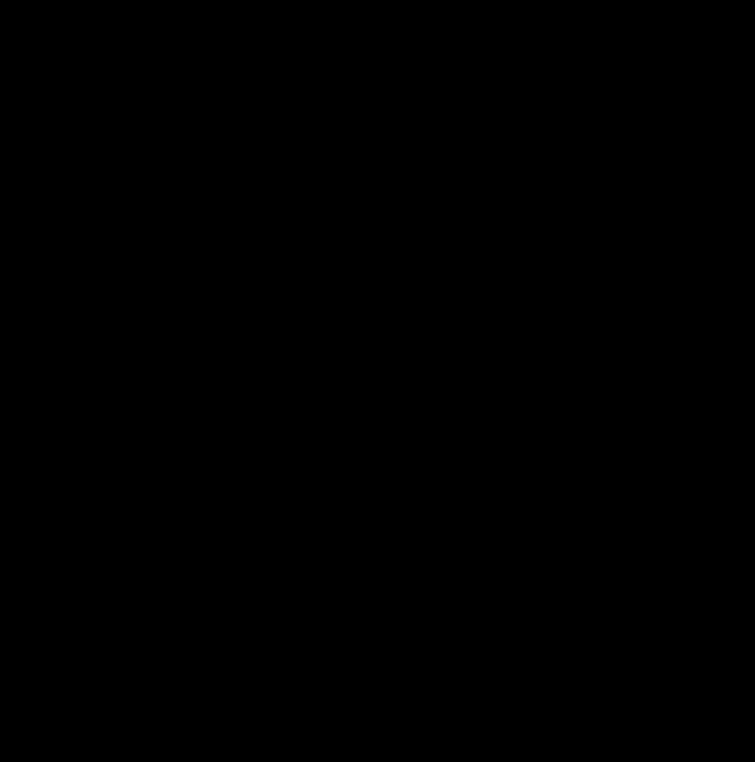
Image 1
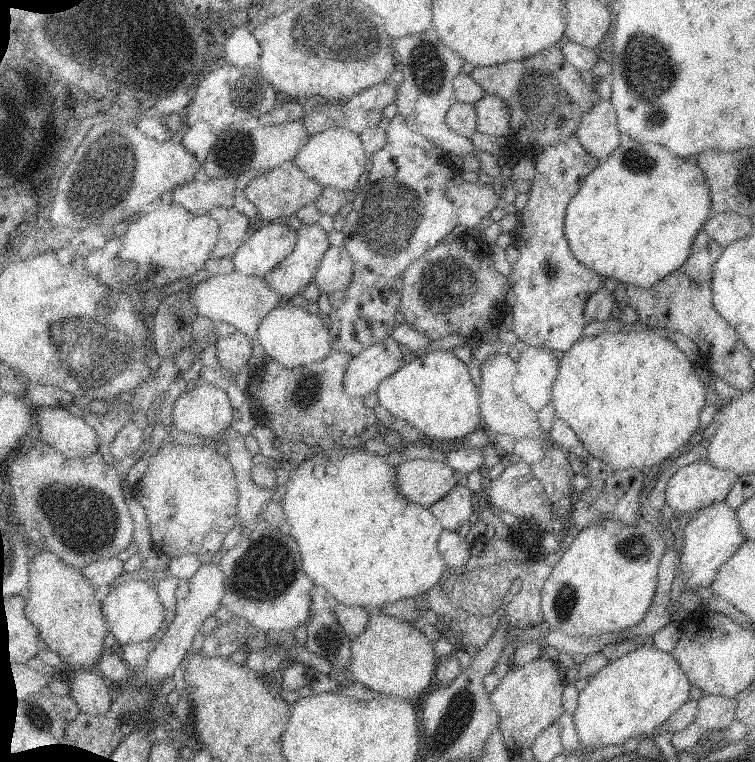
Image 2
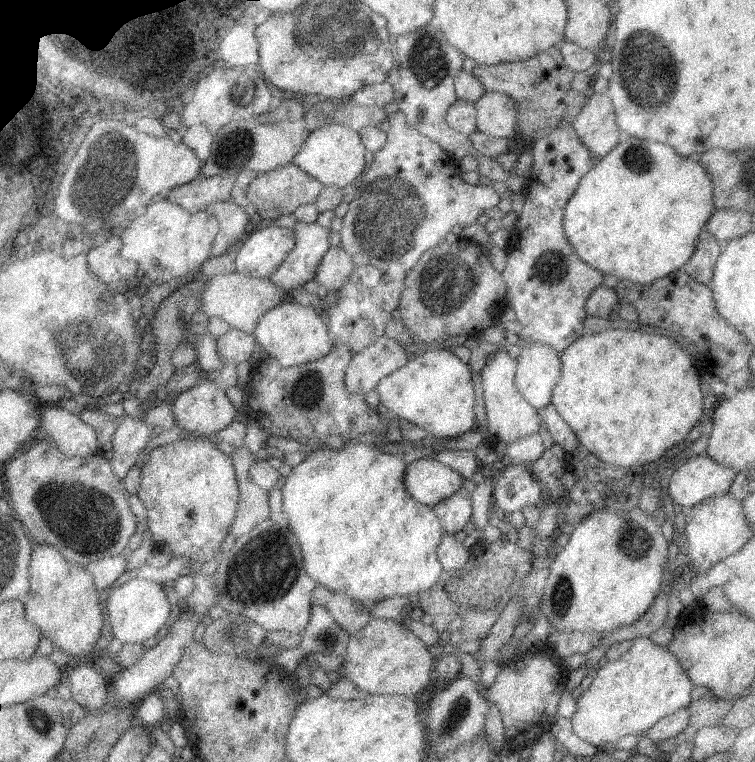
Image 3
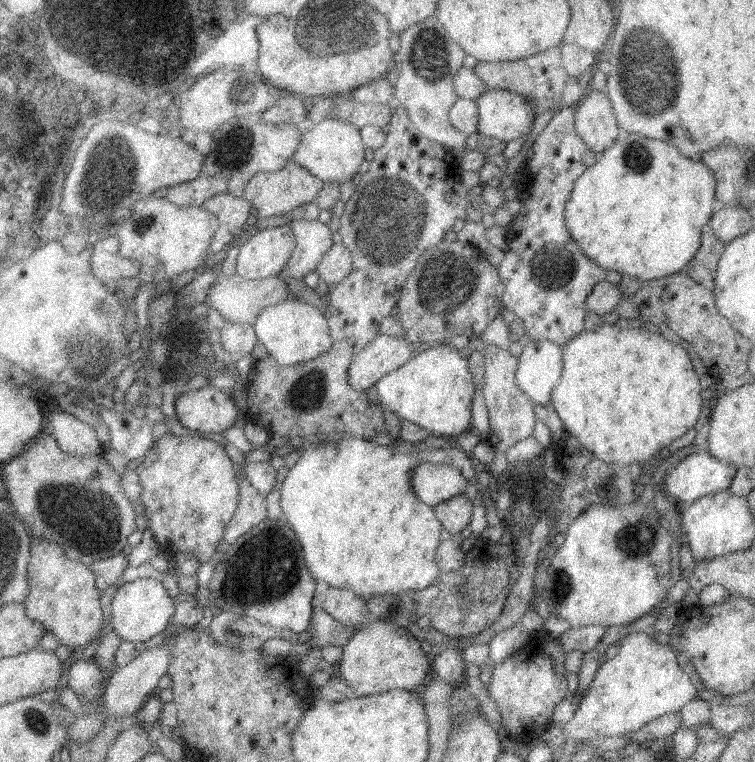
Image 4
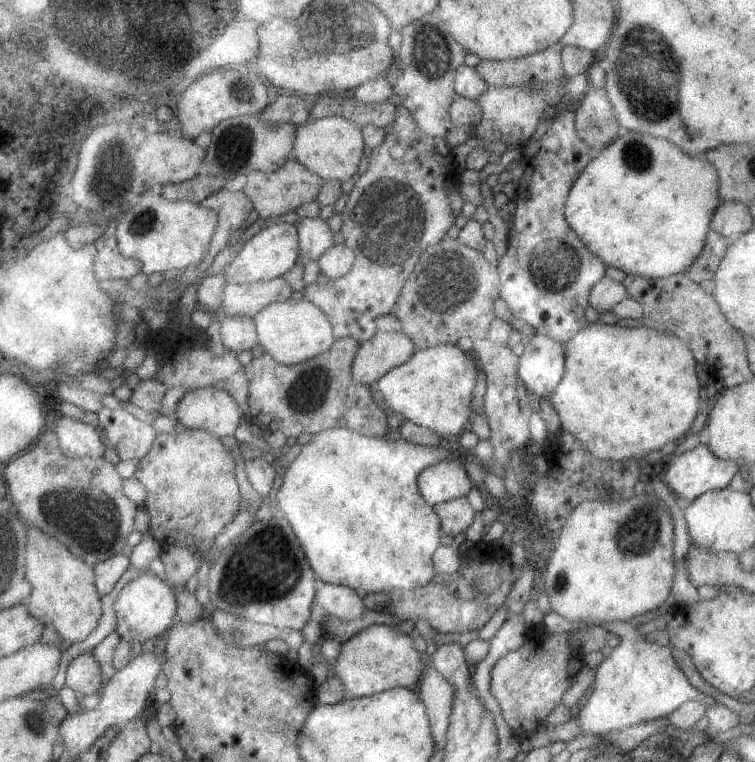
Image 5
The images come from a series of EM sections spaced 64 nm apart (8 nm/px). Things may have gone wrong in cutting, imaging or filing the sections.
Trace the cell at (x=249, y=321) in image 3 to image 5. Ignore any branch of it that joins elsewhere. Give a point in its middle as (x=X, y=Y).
(x=244, y=300)

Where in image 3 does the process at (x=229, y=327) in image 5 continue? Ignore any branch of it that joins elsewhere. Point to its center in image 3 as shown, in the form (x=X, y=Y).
(x=237, y=346)

